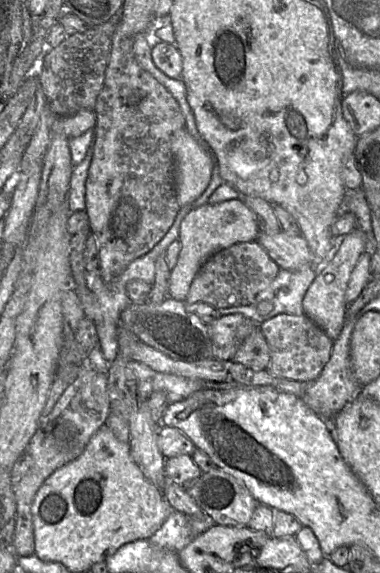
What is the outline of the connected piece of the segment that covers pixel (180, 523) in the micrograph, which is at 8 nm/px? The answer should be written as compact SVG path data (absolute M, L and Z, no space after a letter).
M171 509L162 526L149 539L159 547L178 553L194 539L188 516Z

